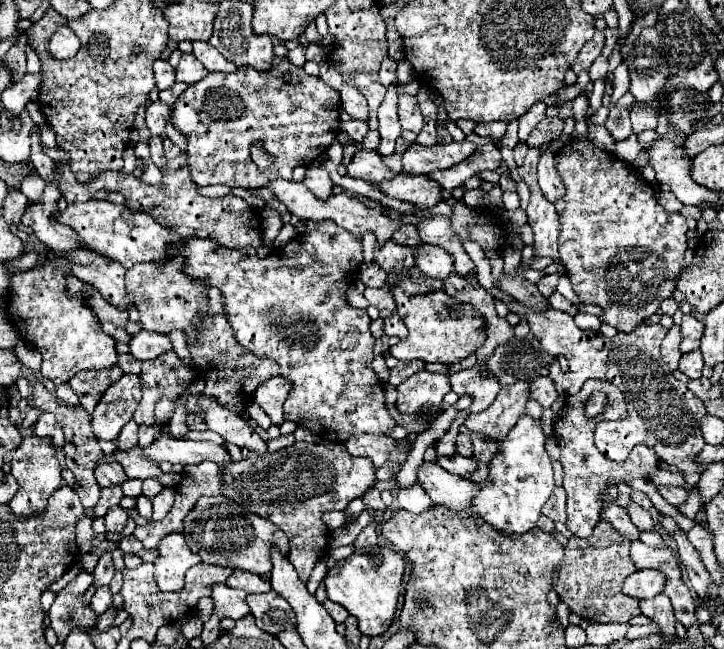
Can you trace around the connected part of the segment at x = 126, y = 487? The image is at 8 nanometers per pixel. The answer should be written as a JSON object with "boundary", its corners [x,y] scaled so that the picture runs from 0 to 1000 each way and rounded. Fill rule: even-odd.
{"boundary":[[[177,737],[174,746],[169,746],[169,755],[174,764],[193,764],[196,761],[196,740]]]}

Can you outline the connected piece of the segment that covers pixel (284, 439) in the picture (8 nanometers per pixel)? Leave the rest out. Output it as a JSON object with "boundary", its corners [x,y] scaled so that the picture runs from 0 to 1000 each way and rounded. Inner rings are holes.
{"boundary":[[[395,669],[395,672],[384,672],[381,676],[370,678],[367,687],[370,687],[370,696],[378,696],[378,693],[387,693],[387,690],[395,690],[406,684],[406,669]]]}

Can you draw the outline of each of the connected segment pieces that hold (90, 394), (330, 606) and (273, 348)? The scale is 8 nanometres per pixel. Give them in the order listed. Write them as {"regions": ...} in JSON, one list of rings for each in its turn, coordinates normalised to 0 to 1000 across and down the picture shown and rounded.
{"regions":[[[[157,561],[157,564],[141,567],[141,570],[113,570],[105,579],[99,579],[94,586],[94,592],[108,607],[110,622],[127,638],[130,622],[135,622],[141,604],[146,604],[146,598],[166,579],[169,579],[169,570],[163,561]]],[[[453,923],[446,928],[445,932],[453,940],[453,946],[461,952],[464,961],[472,961],[472,958],[481,952],[481,943],[478,943],[475,934],[470,934],[470,931],[464,931],[464,928],[459,928],[459,924]]],[[[459,339],[425,342],[420,361],[401,370],[392,382],[376,385],[367,398],[340,394],[331,385],[309,382],[287,367],[257,367],[257,373],[249,388],[257,394],[257,422],[290,431],[293,441],[304,444],[326,524],[337,536],[345,536],[345,542],[381,555],[390,570],[387,576],[403,592],[392,619],[395,647],[436,666],[445,678],[461,681],[478,681],[483,672],[497,669],[530,669],[547,656],[530,626],[528,592],[514,570],[514,536],[519,524],[511,512],[511,490],[506,478],[486,475],[478,465],[478,444],[492,435],[500,401],[497,364],[467,351]]]]}

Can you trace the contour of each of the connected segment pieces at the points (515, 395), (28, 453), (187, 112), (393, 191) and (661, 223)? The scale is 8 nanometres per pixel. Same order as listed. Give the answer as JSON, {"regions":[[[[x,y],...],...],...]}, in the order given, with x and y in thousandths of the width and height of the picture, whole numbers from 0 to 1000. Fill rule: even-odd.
{"regions":[[[[713,589],[704,595],[693,595],[685,616],[666,635],[649,638],[641,650],[641,656],[652,669],[666,669],[677,678],[693,678],[704,659],[715,650],[715,641],[727,635],[727,616],[729,616],[729,592]]],[[[39,672],[30,678],[28,693],[33,696],[28,706],[19,706],[14,712],[17,718],[17,733],[25,743],[25,758],[22,764],[14,770],[14,783],[22,795],[50,795],[58,792],[64,786],[66,767],[75,755],[80,755],[86,749],[86,733],[83,733],[83,715],[77,709],[77,696],[69,678],[64,675],[52,675],[52,672]]],[[[381,86],[376,108],[370,111],[356,111],[351,105],[329,105],[320,114],[290,111],[282,123],[262,129],[240,160],[235,185],[246,203],[260,210],[262,268],[273,287],[312,284],[318,290],[356,290],[367,287],[378,274],[401,277],[409,256],[431,253],[453,231],[470,197],[470,142],[450,133],[439,117],[423,114],[420,105]],[[395,114],[401,114],[401,126],[392,126]],[[351,222],[362,225],[367,234],[376,234],[381,240],[381,253],[370,262],[359,262],[345,243],[345,228]]],[[[552,265],[541,277],[528,277],[522,293],[539,305],[572,311],[580,320],[597,320],[608,308],[608,287],[588,268]]],[[[790,216],[768,234],[768,262],[782,284],[782,320],[773,330],[771,388],[790,435],[793,450],[807,468],[826,468],[834,478],[834,496],[856,512],[873,512],[895,487],[906,484],[917,459],[934,447],[931,431],[945,413],[948,339],[939,327],[920,327],[903,305],[901,287],[878,262],[848,237],[829,231],[815,216]]]]}

